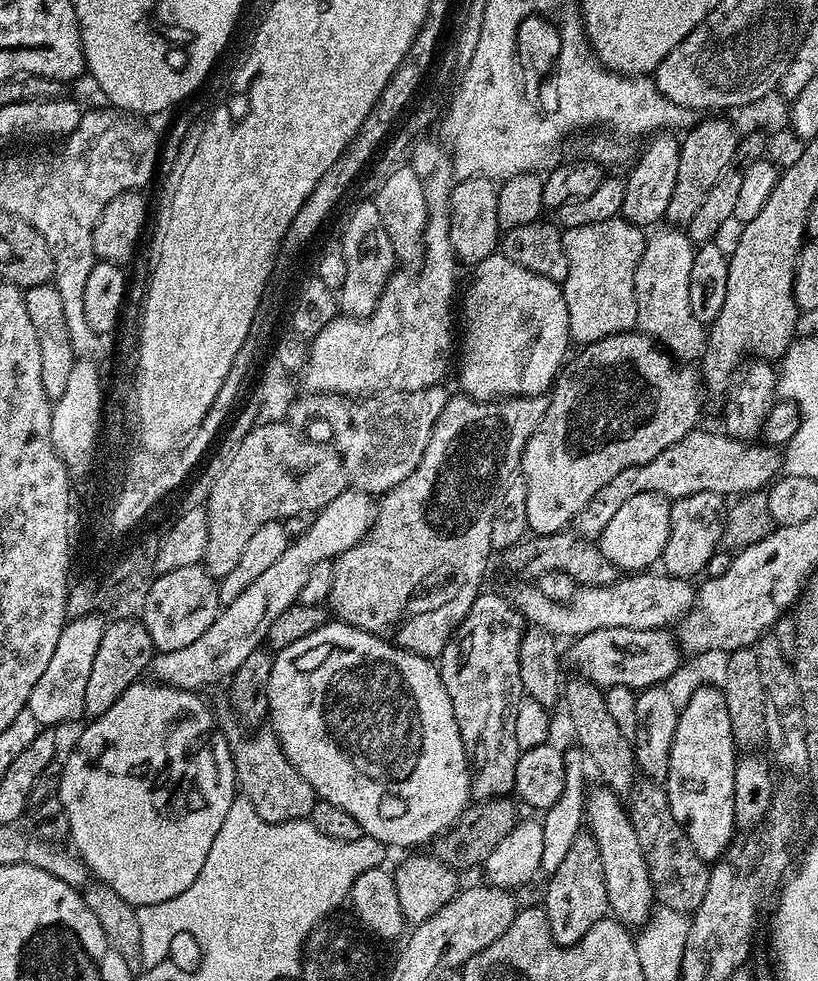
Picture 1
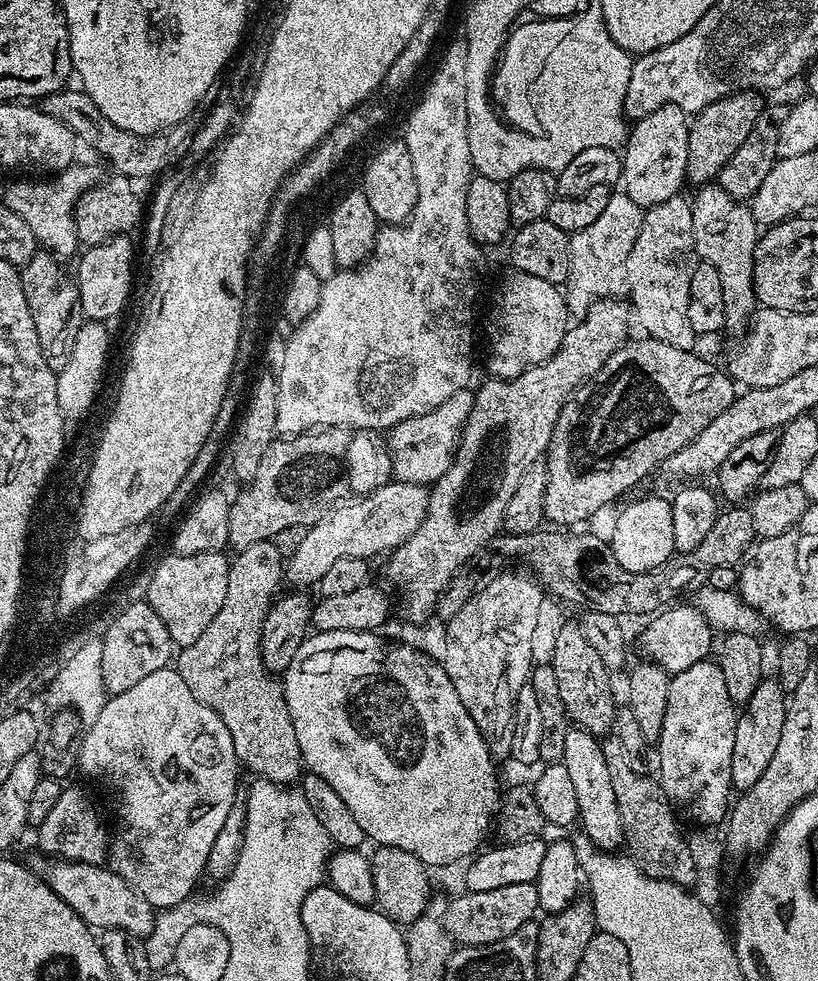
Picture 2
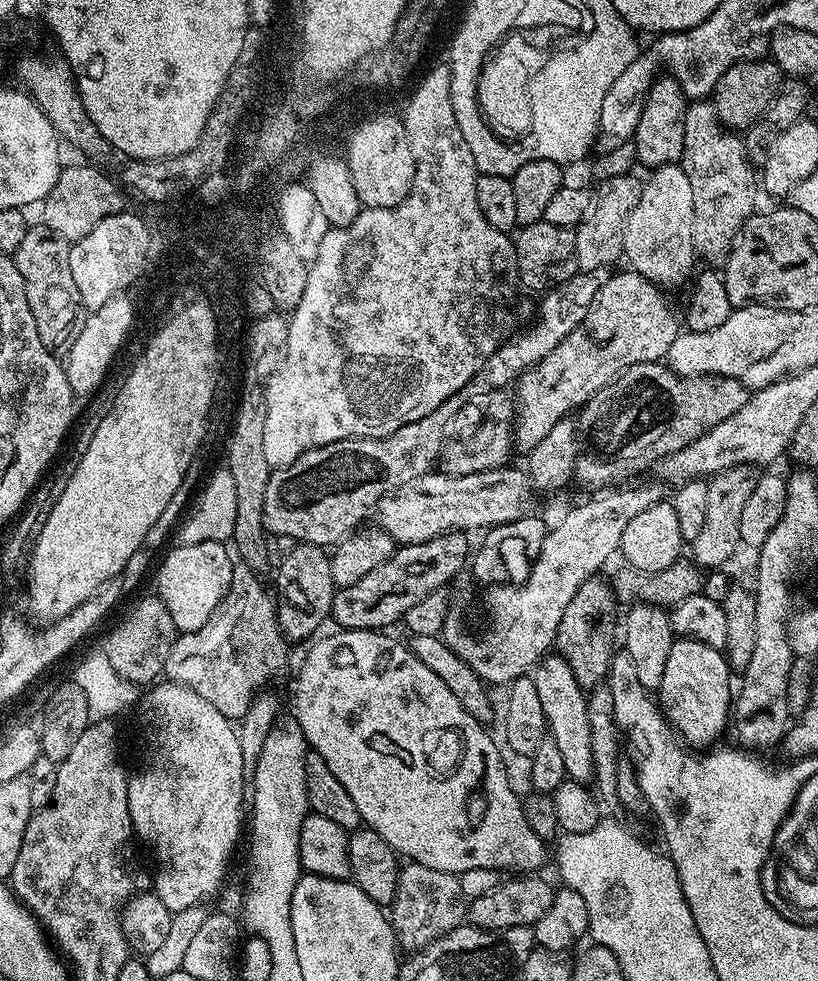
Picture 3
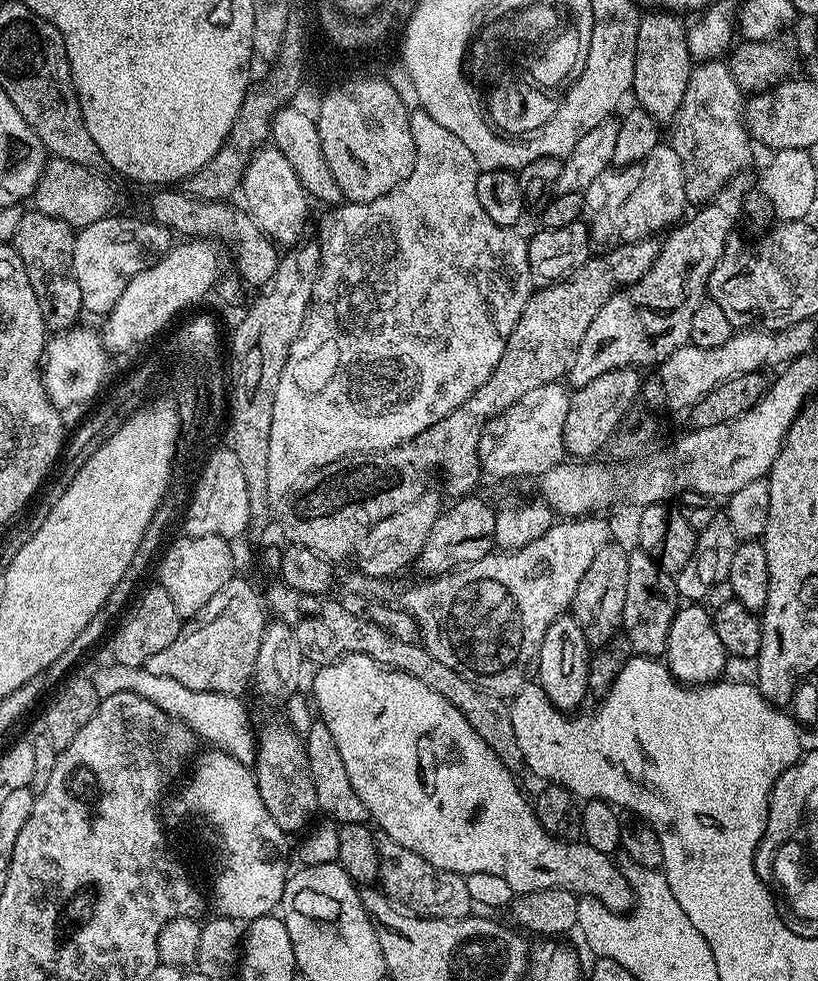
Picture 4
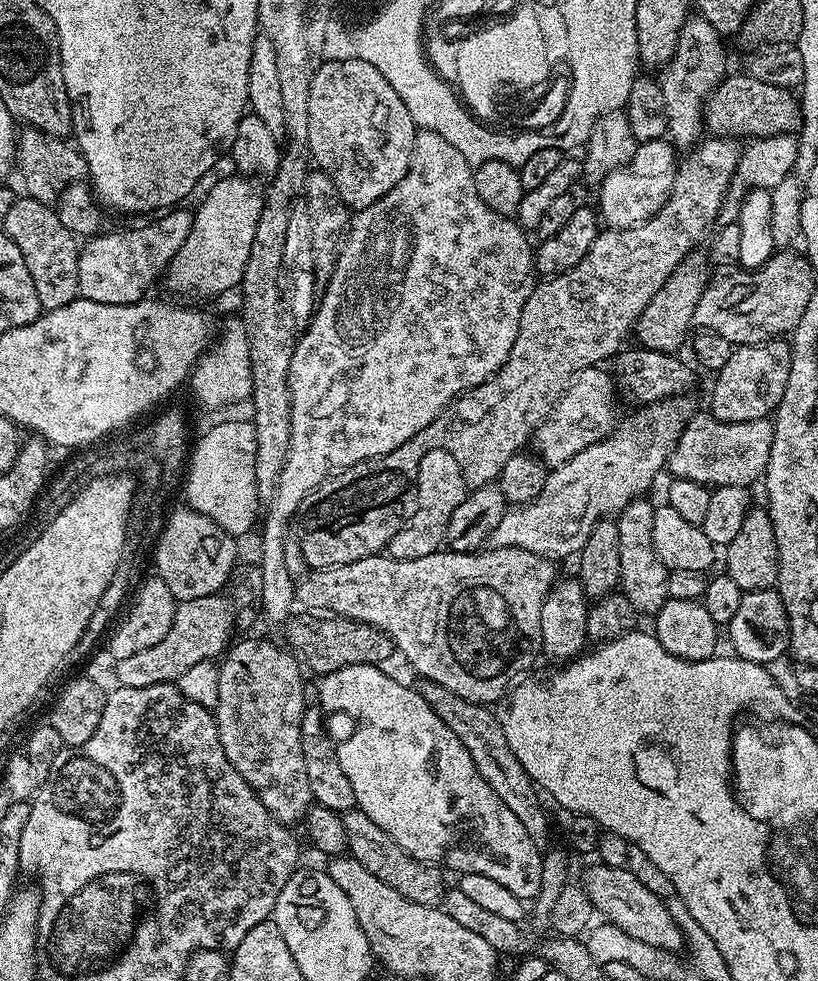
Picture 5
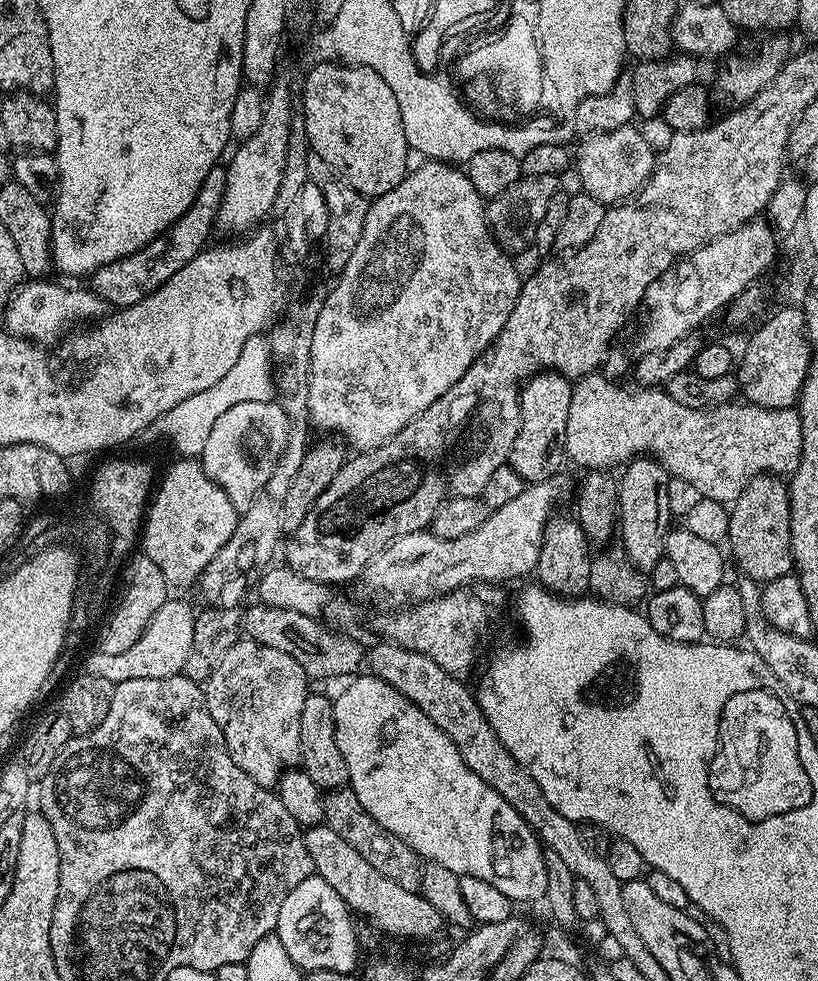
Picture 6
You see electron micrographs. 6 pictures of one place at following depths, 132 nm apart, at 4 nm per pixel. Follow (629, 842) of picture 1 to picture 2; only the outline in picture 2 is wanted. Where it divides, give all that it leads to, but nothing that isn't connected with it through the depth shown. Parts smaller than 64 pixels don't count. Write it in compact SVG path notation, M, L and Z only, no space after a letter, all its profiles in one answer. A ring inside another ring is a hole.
M572 726L566 734L563 759L570 783L578 797L579 827L584 827L588 844L601 850L616 850L625 843L622 814L618 812L618 797L614 794L614 782L610 782L610 766L606 766L606 754L602 754L602 743L593 733Z

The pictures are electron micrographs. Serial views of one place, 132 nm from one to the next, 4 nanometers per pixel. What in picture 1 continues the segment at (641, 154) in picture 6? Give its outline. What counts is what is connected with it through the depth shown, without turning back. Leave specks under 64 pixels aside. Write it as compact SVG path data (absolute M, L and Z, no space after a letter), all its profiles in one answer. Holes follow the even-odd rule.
M660 226L653 232L644 241L644 253L634 274L636 323L639 331L651 336L677 361L699 361L706 347L706 328L690 310L690 266L694 266L696 248L687 231L679 227Z

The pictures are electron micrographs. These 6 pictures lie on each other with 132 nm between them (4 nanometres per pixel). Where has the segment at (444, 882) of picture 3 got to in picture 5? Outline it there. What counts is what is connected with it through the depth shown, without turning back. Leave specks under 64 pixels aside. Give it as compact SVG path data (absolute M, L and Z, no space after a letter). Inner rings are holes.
M351 808L349 812L343 813L346 836L348 838L348 852L355 860L362 862L374 878L378 878L386 886L398 890L402 898L410 898L410 902L418 902L422 906L436 906L443 901L446 891L444 884L445 873L437 865L427 864L424 860L414 858L382 826L377 826L360 808Z

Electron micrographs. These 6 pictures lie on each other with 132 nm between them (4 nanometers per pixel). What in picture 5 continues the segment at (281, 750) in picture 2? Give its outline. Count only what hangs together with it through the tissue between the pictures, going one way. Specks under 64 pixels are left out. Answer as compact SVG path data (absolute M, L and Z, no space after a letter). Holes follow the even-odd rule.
M217 594L179 601L174 614L174 626L170 626L170 631L166 633L166 638L162 638L162 642L150 646L150 650L141 650L131 658L115 661L115 683L121 688L145 688L155 684L166 684L176 681L187 668L198 662L215 661L233 639L234 612L230 604L228 608L222 597L223 595Z

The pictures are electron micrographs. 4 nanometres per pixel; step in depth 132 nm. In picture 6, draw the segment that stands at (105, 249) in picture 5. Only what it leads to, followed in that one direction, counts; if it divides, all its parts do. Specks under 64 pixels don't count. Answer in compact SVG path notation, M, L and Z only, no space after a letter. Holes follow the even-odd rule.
M227 167L212 168L210 174L206 174L206 178L202 178L202 186L198 190L198 194L194 194L194 202L190 202L190 210L186 210L186 214L182 214L182 218L175 220L163 234L151 240L142 250L138 250L126 258L118 258L93 272L90 277L91 291L95 292L97 296L101 296L105 305L116 310L134 306L147 296L155 297L158 286L162 286L167 280L174 278L174 274L178 274L178 270L182 270L182 266L186 266L186 262L190 262L190 258L203 252L209 243L208 235L216 228L218 210L222 206L226 194L227 173Z

